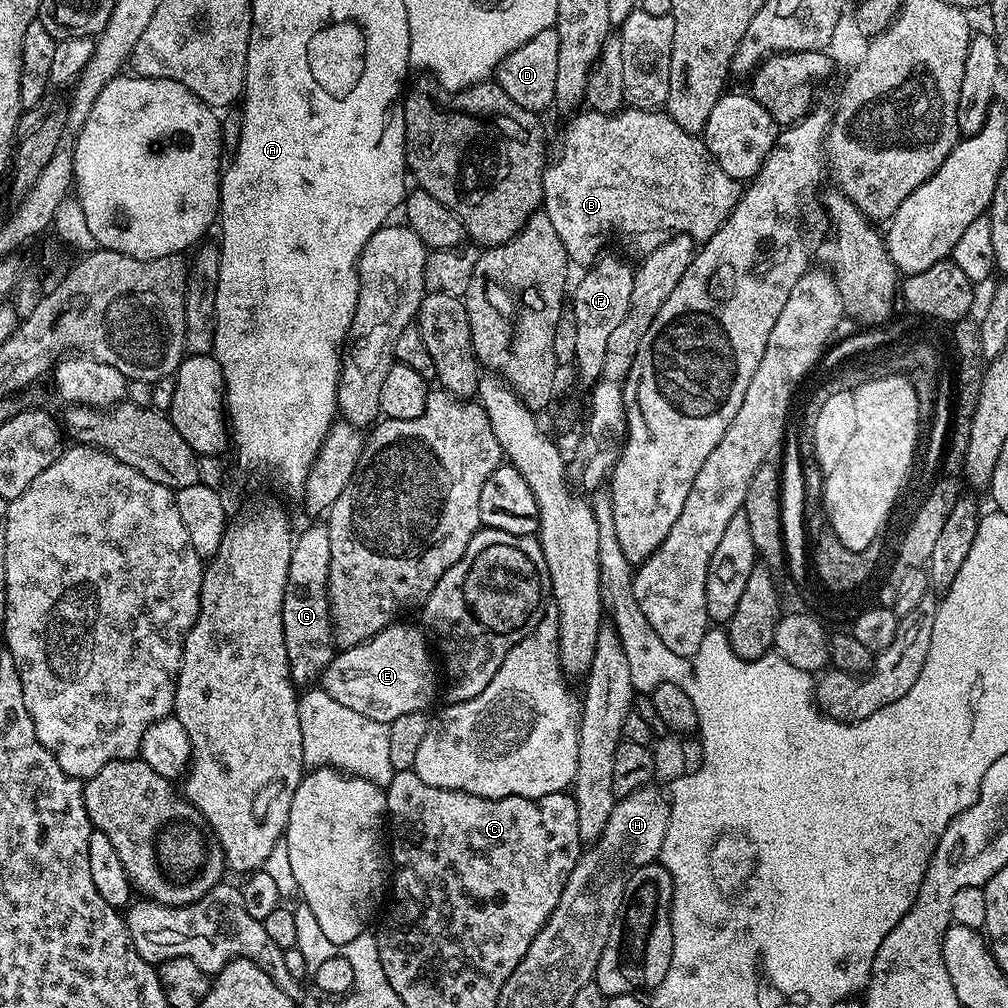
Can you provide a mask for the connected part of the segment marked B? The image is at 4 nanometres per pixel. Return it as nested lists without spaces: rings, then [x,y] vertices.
[[[625,107],[619,112],[594,112],[591,110],[580,110],[576,116],[564,128],[564,137],[560,140],[560,149],[556,152],[556,157],[549,159],[544,165],[544,177],[542,178],[542,190],[544,191],[544,202],[542,211],[546,218],[550,218],[550,223],[554,226],[554,231],[558,233],[558,238],[562,238],[562,246],[566,246],[566,254],[573,265],[584,264],[591,266],[596,263],[601,255],[600,247],[604,244],[607,236],[620,236],[620,240],[632,252],[647,254],[654,251],[658,246],[662,246],[670,238],[675,236],[689,236],[694,242],[703,242],[715,234],[724,225],[726,218],[736,209],[736,203],[740,201],[742,191],[741,181],[730,178],[718,162],[712,160],[712,155],[706,150],[703,139],[696,138],[693,144],[688,144],[684,152],[690,159],[696,160],[693,164],[668,164],[668,140],[685,139],[686,134],[680,126],[663,110],[649,110],[646,108]]]

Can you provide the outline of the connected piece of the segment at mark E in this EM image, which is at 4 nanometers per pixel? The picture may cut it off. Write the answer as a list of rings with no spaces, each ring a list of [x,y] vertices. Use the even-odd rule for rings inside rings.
[[[400,623],[389,624],[365,644],[337,651],[320,675],[319,687],[334,702],[342,702],[342,706],[350,706],[350,710],[358,710],[358,714],[386,725],[392,724],[394,718],[402,718],[402,714],[424,712],[427,704],[438,696],[438,664],[425,629]]]

